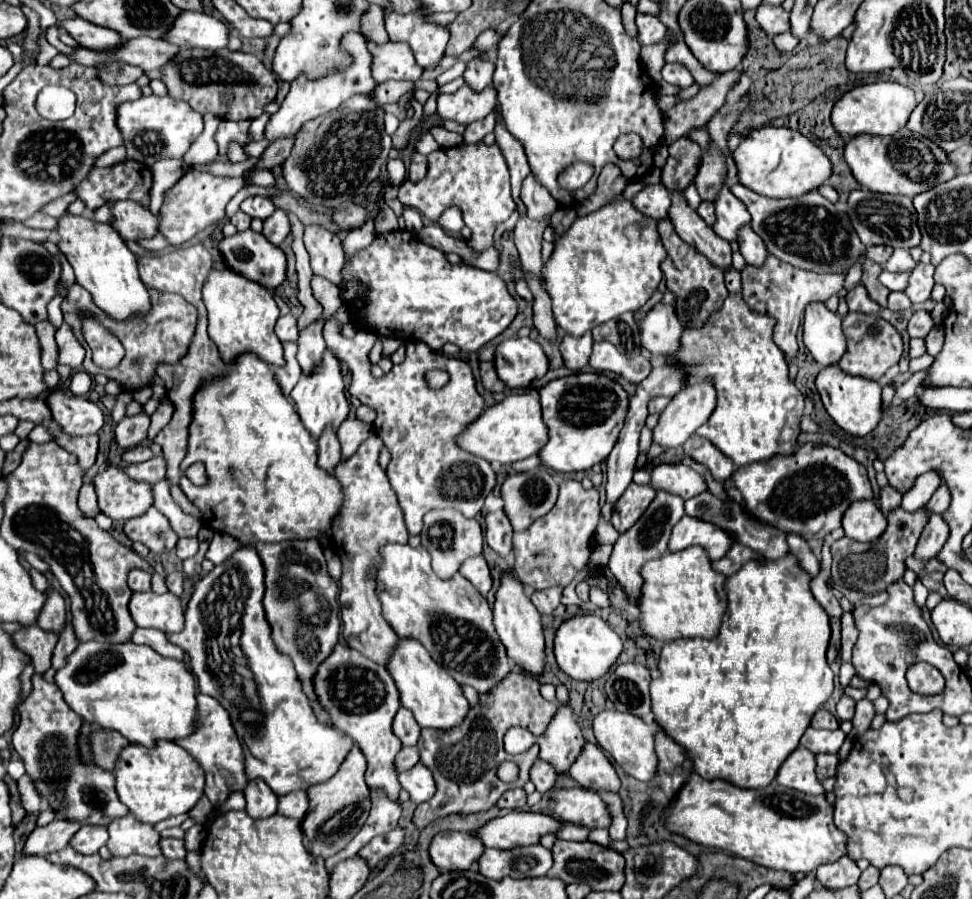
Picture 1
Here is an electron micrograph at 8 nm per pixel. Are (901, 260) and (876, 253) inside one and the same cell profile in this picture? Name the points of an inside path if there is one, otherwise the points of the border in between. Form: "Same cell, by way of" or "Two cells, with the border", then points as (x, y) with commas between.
Two cells, with the border (883, 265), (885, 265), (885, 263), (890, 259), (890, 256), (892, 256), (893, 249)

